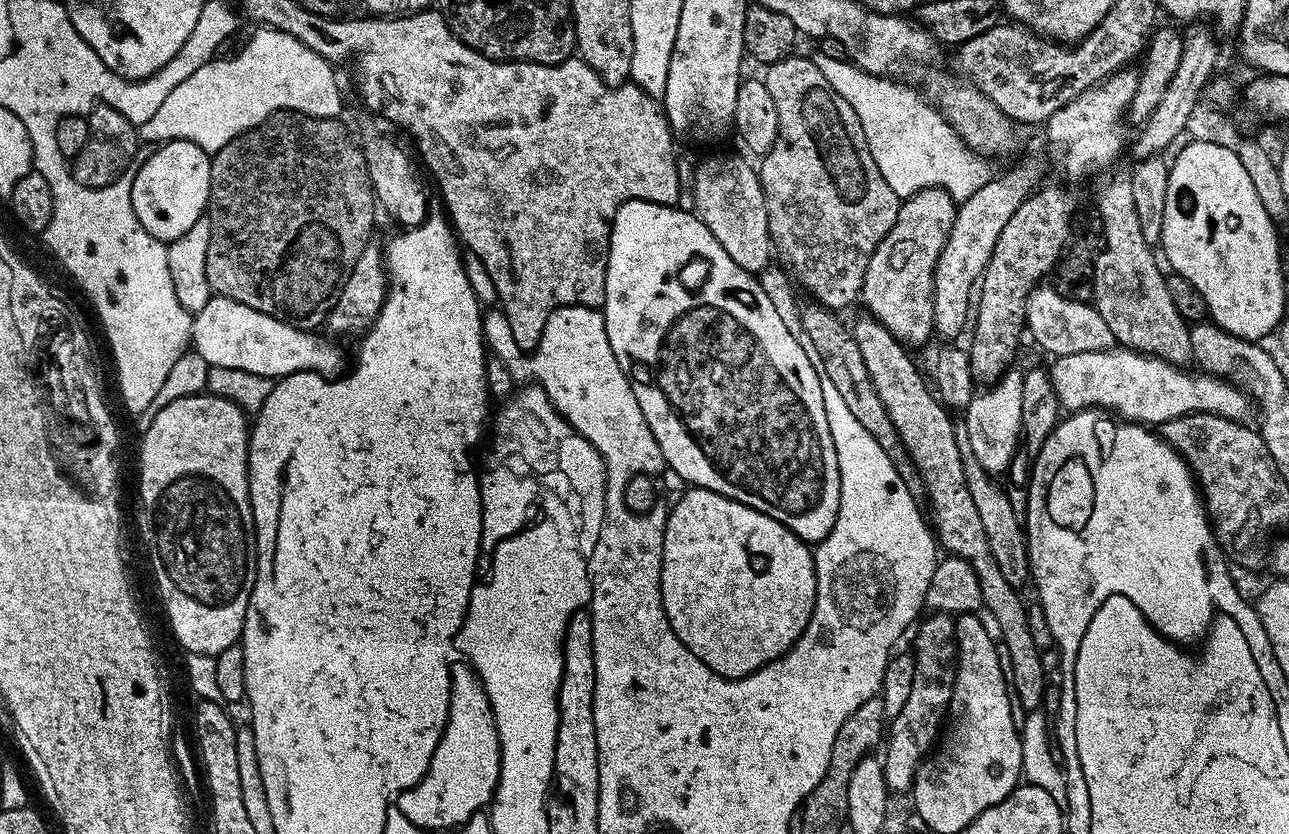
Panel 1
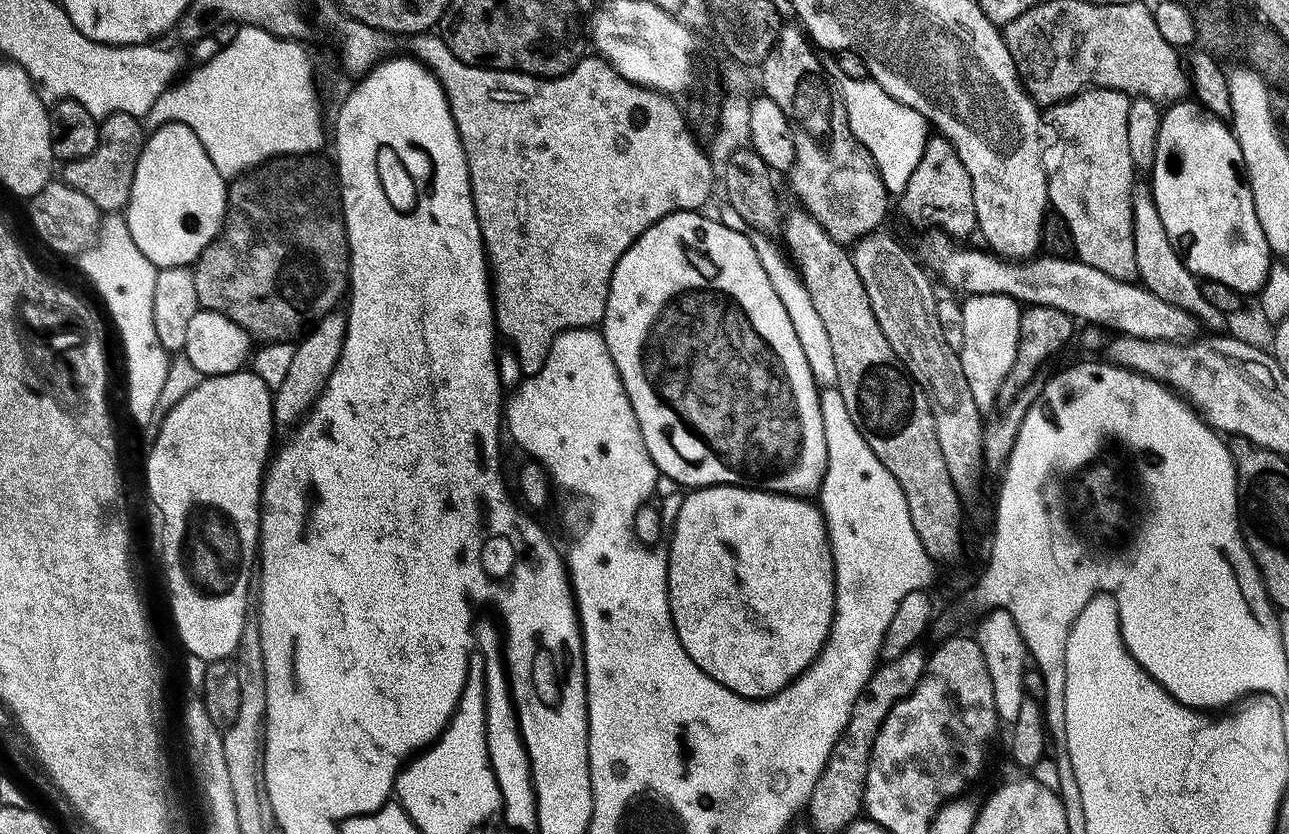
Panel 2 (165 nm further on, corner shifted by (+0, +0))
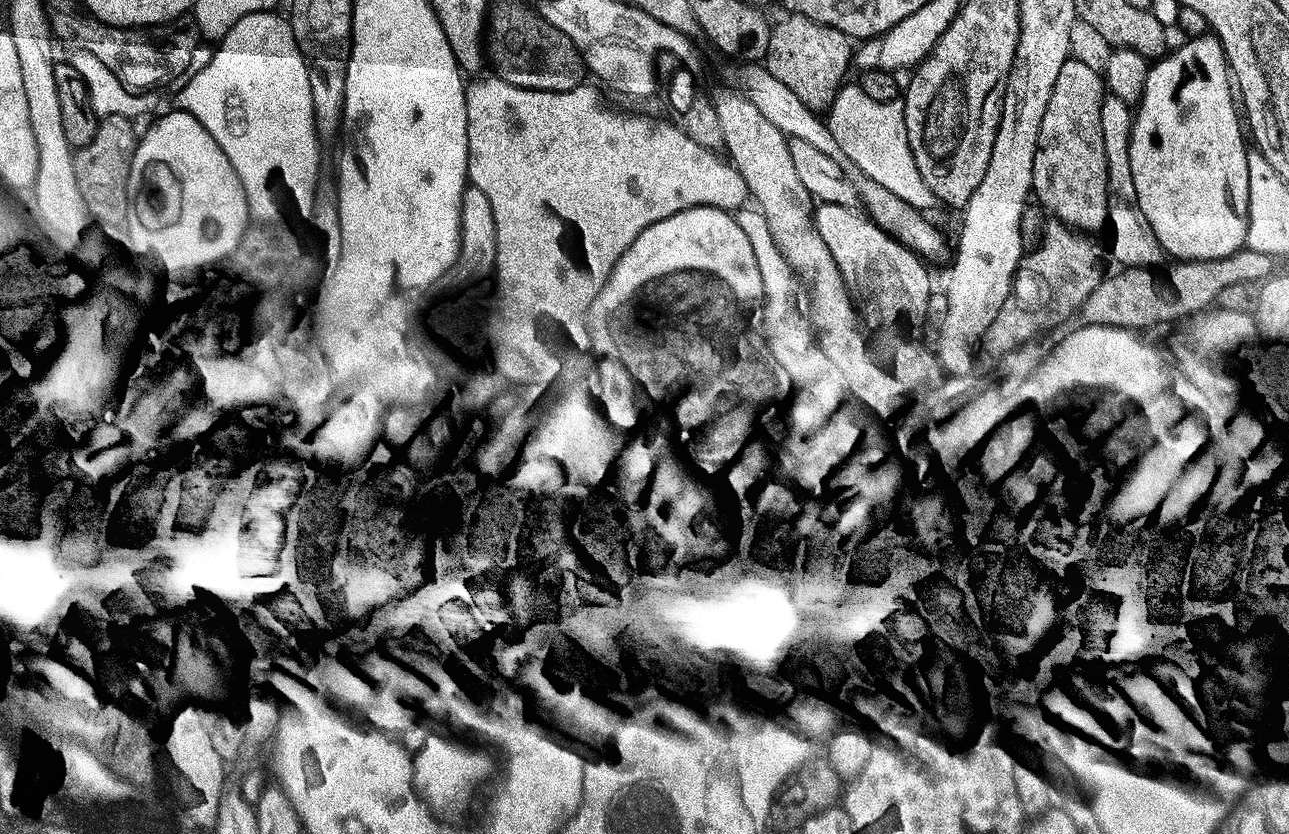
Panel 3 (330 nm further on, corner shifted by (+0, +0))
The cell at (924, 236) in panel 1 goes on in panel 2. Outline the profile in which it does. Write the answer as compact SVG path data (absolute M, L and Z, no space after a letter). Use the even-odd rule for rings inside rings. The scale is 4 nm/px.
M929 135L922 158L918 158L918 166L914 166L914 174L910 174L910 182L906 182L906 190L899 193L898 200L901 214L910 223L923 228L920 230L938 228L952 238L977 231L970 174L966 174L962 158L958 158L954 146L945 136Z

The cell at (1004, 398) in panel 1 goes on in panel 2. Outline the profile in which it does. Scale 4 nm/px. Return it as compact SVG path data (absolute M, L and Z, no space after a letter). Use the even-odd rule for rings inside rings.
M1002 293L985 296L969 295L962 304L962 346L959 350L962 374L970 385L970 394L982 410L996 400L996 395L1004 388L1004 379L1010 366L1014 364L1014 354L1018 350L1018 326L1022 305L1019 300L1003 296Z

